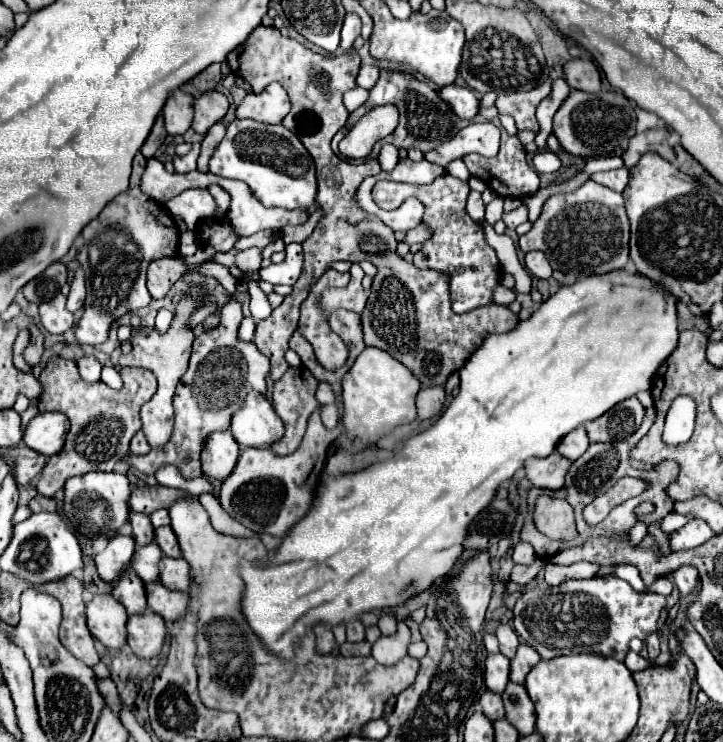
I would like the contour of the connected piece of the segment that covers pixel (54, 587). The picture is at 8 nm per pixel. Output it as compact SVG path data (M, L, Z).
M68 575L64 579L48 581L38 587L62 603L62 625L60 625L62 645L82 663L90 667L96 665L100 657L94 649L94 639L86 627L82 581L76 579L74 575Z

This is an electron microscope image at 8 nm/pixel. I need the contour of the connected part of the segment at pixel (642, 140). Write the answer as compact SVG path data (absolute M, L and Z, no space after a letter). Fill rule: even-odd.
M648 129L630 139L628 149L622 155L626 167L634 167L644 153L658 153L666 161L674 161L674 149L668 145L668 129Z

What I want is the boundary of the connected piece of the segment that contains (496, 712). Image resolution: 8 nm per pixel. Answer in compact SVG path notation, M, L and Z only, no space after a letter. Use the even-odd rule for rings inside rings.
M486 691L482 697L480 697L480 705L482 705L482 711L488 719L496 721L496 719L504 719L506 711L504 711L504 703L502 703L502 697L494 691Z

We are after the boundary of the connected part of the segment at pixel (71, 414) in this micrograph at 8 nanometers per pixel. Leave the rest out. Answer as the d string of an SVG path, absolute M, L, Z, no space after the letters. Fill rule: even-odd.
M54 357L40 373L40 383L44 385L44 393L38 399L40 411L60 411L70 419L70 431L66 437L66 445L60 453L48 457L46 467L42 469L42 477L36 485L40 495L60 495L66 479L74 475L84 475L90 471L112 471L120 459L128 453L128 443L132 435L140 429L140 407L152 399L156 393L156 377L148 369L126 367L124 389L112 391L108 385L86 383L78 375L78 367L72 359Z

